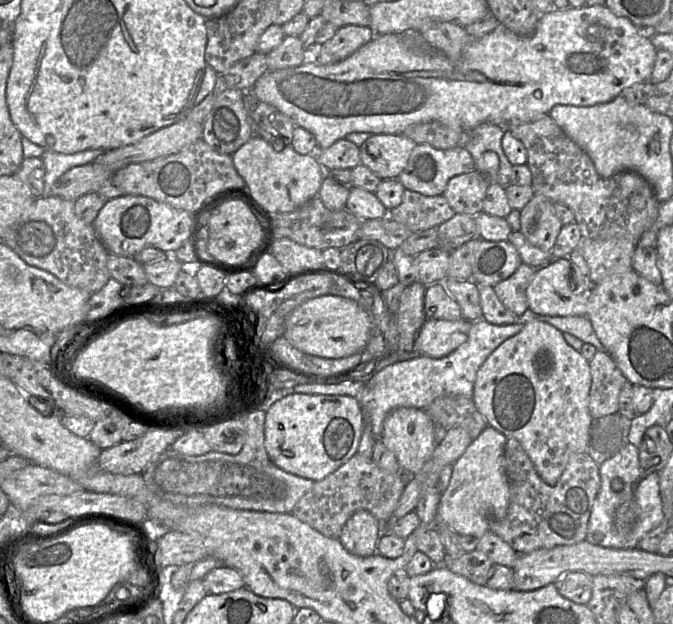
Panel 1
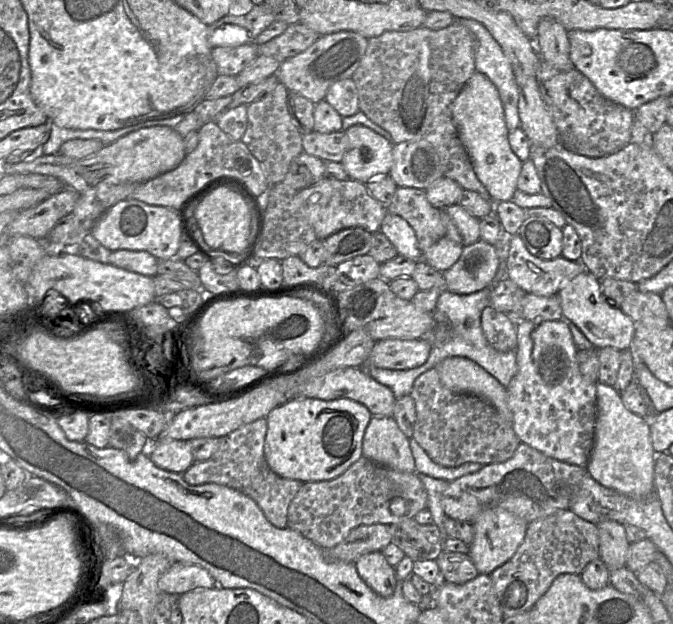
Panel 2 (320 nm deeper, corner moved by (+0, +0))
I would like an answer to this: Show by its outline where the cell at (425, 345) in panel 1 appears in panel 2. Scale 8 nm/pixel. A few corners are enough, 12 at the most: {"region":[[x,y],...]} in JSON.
{"region":[[424,338],[379,340],[366,365],[415,368],[431,348]]}

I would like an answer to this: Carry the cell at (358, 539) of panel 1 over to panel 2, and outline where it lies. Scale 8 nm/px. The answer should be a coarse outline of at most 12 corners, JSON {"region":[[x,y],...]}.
{"region":[[381,551],[354,563],[360,578],[387,598],[397,586],[395,568]]}

